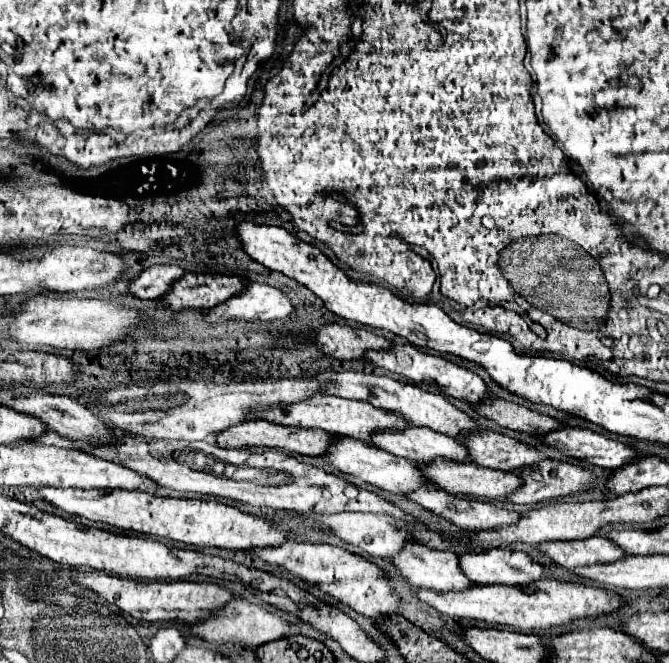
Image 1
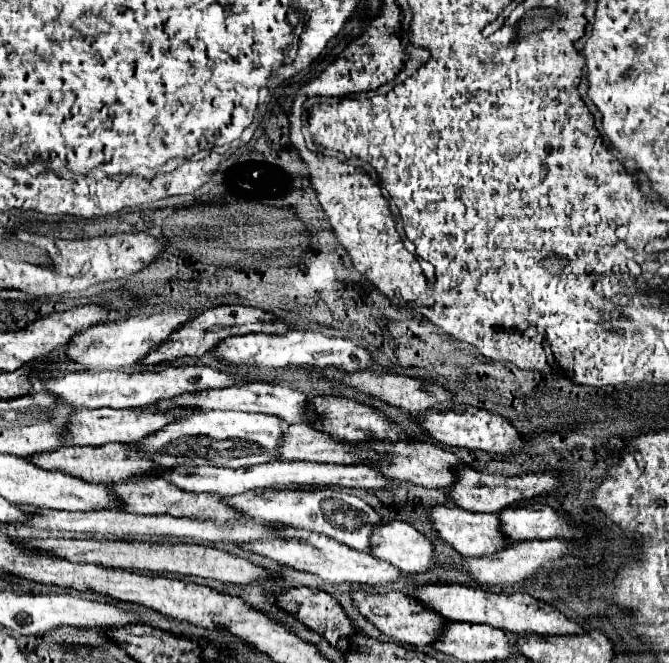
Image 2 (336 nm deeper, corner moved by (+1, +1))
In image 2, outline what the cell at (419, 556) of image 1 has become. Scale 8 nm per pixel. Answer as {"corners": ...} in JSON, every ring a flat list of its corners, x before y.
{"corners":[[319,487,313,491,289,491,289,489,249,491,235,497,227,497,227,503,257,521,281,521,297,529,317,531,365,553,369,553,369,535,373,531,373,525,383,521,383,515,373,511,363,499,335,487,329,487,329,489]]}

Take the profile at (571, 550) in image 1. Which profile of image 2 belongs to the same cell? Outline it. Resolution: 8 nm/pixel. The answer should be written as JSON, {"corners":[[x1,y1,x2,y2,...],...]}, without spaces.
{"corners":[[435,505,435,507,431,507,429,519,431,519,431,525,437,531,437,535,465,557,473,557,473,555,481,557,481,555,489,555,489,553,495,553,495,551,507,547,507,539,499,531,497,513,471,513,461,507]]}

